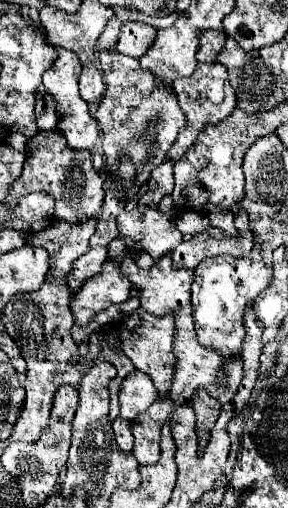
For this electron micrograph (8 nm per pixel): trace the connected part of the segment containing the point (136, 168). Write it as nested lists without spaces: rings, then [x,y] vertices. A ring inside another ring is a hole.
[[[115,48],[99,52],[105,94],[95,112],[95,120],[101,128],[101,144],[105,154],[105,200],[103,210],[95,228],[95,234],[89,238],[89,252],[75,260],[73,270],[77,276],[69,276],[69,286],[75,290],[87,278],[99,274],[103,262],[107,260],[107,250],[111,240],[119,236],[117,216],[125,208],[125,204],[137,198],[139,188],[149,180],[149,174],[165,160],[169,148],[173,146],[177,132],[187,124],[185,114],[177,102],[177,96],[171,84],[163,84],[155,78],[151,70],[139,66],[137,58],[129,58]]]

